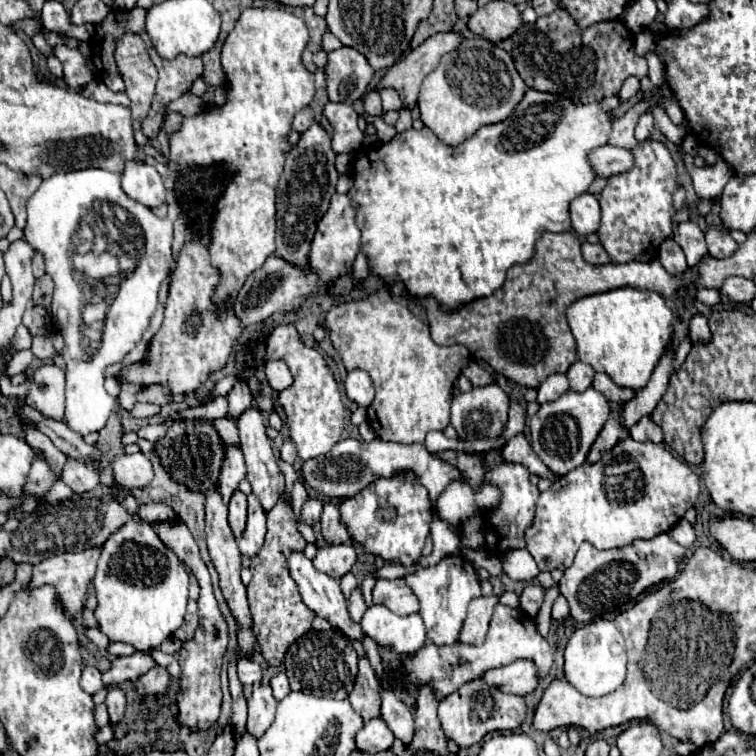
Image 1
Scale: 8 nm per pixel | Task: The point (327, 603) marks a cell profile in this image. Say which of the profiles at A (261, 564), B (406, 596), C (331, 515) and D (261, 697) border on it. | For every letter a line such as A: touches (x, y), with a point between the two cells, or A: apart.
A: touches (297, 585)
B: apart
C: apart
D: apart

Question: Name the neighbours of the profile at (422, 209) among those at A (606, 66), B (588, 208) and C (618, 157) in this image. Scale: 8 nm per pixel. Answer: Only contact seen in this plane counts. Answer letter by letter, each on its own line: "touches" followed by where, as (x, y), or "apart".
A: touches (563, 95)
B: touches (569, 208)
C: touches (590, 159)

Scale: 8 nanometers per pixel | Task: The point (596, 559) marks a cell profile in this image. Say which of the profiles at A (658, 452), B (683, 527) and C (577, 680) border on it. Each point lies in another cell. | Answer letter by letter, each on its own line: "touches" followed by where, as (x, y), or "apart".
A: touches (610, 548)
B: touches (677, 542)
C: touches (591, 621)

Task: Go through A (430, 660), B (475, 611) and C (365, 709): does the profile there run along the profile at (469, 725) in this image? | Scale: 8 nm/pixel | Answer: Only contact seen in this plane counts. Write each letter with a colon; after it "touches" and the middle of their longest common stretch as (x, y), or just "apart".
A: touches (459, 687)
B: apart
C: apart

